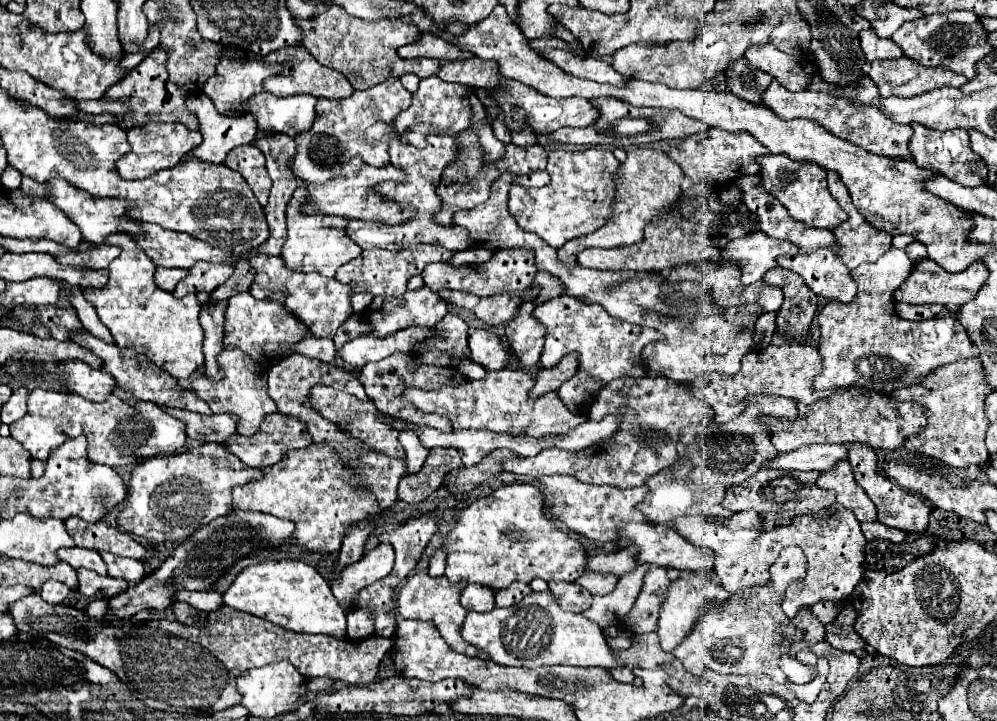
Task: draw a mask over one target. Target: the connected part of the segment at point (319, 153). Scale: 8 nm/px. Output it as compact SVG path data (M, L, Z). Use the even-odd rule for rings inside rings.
M388 78L386 82L376 84L368 90L356 90L344 100L318 100L316 120L312 128L294 138L296 154L290 162L290 170L304 182L324 184L328 180L334 180L340 174L340 168L354 156L360 156L366 164L372 166L386 166L386 148L380 144L368 144L364 132L376 122L392 122L410 106L410 100L412 94L400 84L400 78Z

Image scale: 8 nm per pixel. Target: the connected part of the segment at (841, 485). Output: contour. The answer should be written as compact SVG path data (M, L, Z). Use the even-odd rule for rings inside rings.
M840 460L836 462L834 468L820 472L816 484L824 490L834 490L836 500L848 510L852 510L860 522L876 520L876 506L864 494L864 490L856 484L850 464L846 460Z

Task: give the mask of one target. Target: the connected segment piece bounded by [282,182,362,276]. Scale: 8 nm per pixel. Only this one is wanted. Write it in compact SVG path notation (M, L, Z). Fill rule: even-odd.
M304 182L296 188L288 208L286 208L286 224L288 224L288 236L282 246L282 260L284 266L298 272L322 272L326 276L334 276L336 270L350 262L352 258L358 258L362 248L352 242L346 234L348 220L336 218L336 216L304 216L300 214L300 202L304 202Z

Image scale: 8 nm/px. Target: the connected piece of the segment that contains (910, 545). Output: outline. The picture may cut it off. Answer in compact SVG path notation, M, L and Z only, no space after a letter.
M924 536L914 542L900 542L900 544L892 544L886 540L868 540L864 546L866 552L864 566L882 568L888 572L902 570L914 558L928 554L928 550L932 550L932 542L934 538L930 536Z

